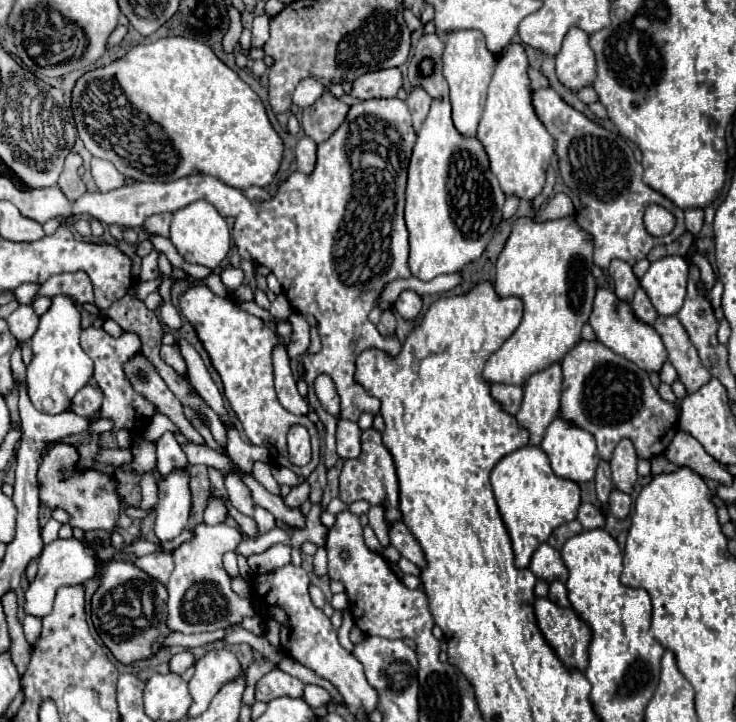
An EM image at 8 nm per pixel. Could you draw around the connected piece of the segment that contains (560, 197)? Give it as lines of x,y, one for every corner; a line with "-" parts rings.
557,194
553,200
549,200
547,208
543,208
541,212
535,214
535,222
549,222
549,220
559,220
559,218
569,218
571,214
575,214
571,198
565,196
565,194

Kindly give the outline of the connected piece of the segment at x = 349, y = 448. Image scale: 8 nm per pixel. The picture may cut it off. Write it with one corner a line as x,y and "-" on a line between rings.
339,420
337,424
337,454
347,458
357,458
361,452
361,430
351,420

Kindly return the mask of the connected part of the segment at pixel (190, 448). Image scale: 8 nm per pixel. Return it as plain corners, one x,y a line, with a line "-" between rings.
187,442
183,446
183,452
187,454
189,462
191,464
205,464
205,466
213,466
217,468
221,474
227,474
227,470
231,470
231,460
223,454
219,454
217,450
209,448
209,446
197,446
197,444
191,444

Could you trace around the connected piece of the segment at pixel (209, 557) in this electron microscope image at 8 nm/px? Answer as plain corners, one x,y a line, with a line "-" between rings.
199,524
195,528
195,538
183,542
175,550
175,570
167,582
167,628
183,634
197,632
213,632
219,628
227,628
239,624
245,616
253,616
255,608
249,598
239,598
231,590
231,576
223,568
223,554
227,550
235,550
243,540
241,532
227,524
205,526

